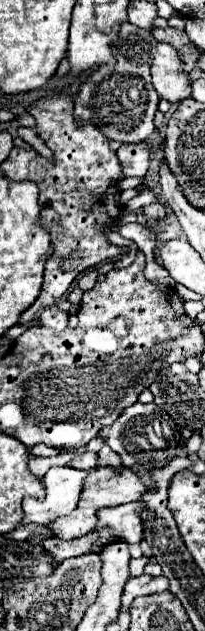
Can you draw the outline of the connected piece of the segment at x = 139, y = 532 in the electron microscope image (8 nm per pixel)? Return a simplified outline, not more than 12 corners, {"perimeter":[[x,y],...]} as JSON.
{"perimeter":[[141,502],[99,510],[95,526],[99,552],[107,538],[129,544],[143,540]]}

